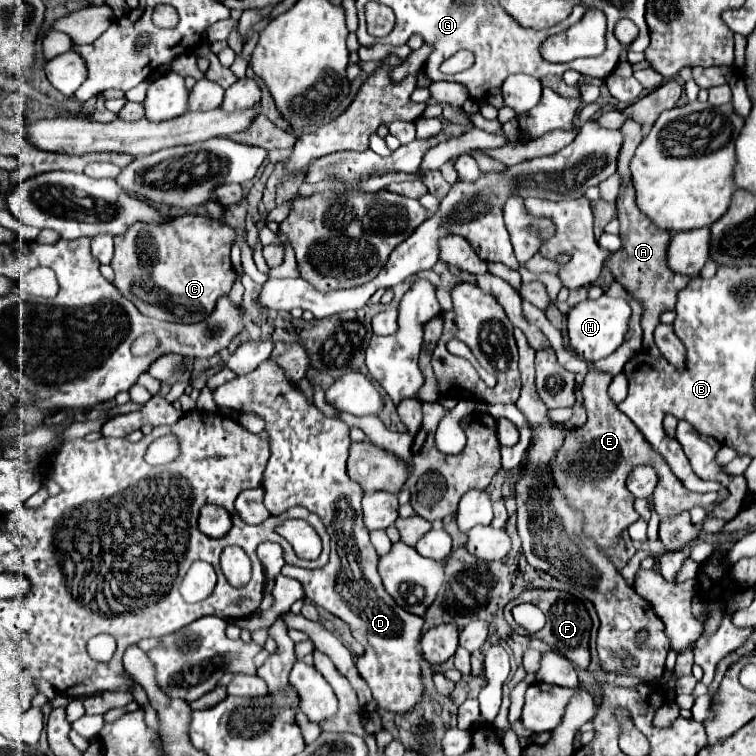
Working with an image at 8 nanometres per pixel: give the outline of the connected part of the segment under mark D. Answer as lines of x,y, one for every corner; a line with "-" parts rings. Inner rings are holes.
263,361
251,375
235,377
221,385
213,391
213,399
219,407
261,415
267,421
267,429
271,429
271,463
261,481
265,491
263,503
269,513
281,515
295,505
303,505
319,515
331,537
331,557
325,567
305,569
285,565
281,573
297,579
311,603
343,619
351,627
353,637
365,645
365,655
357,659
357,671
371,687
377,705
391,713
411,711
423,699
425,689
419,675
421,655
417,651
423,619
401,609
383,589
377,573
377,553
361,517
363,489
349,479
345,469
351,445
347,423
329,419
315,405
307,403
273,361
-
263,369
275,369
275,373
265,377

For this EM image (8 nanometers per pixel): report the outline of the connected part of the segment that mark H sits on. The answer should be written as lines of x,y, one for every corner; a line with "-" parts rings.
601,295
599,299
585,299
577,303
569,313
567,313
567,337
571,351
585,359
587,363
595,363
607,355
611,355
625,337
627,331
627,319
631,315
631,307
625,299
613,299
609,295

